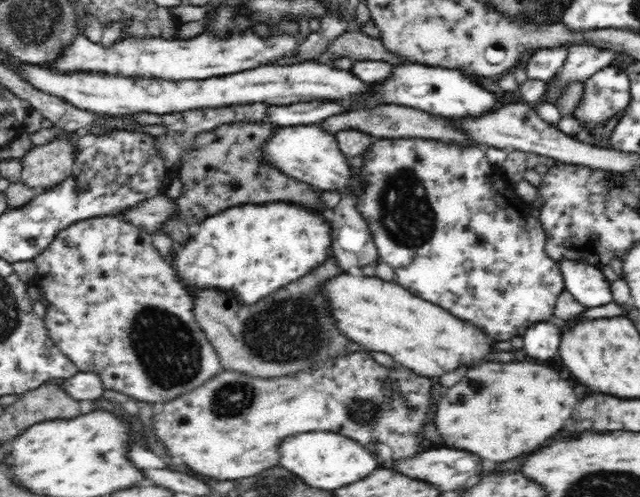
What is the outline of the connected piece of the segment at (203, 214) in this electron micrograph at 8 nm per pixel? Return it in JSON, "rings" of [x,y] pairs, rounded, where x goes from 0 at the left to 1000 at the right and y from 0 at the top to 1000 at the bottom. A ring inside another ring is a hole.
{"rings":[[[366,245],[309,270],[298,302],[273,340],[275,356],[288,368],[288,390],[275,400],[284,439],[297,451],[316,447],[367,412],[434,406],[434,398],[456,398],[453,406],[472,410],[472,416],[503,423],[489,372],[459,362],[408,326],[408,294],[430,258],[431,252],[422,245]]]}

